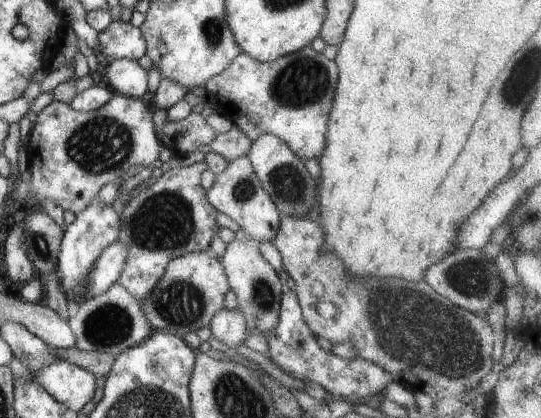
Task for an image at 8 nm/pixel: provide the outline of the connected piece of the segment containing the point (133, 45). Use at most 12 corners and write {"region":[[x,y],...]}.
{"region":[[112,22],[98,34],[102,63],[139,60],[146,40],[131,23]]}

